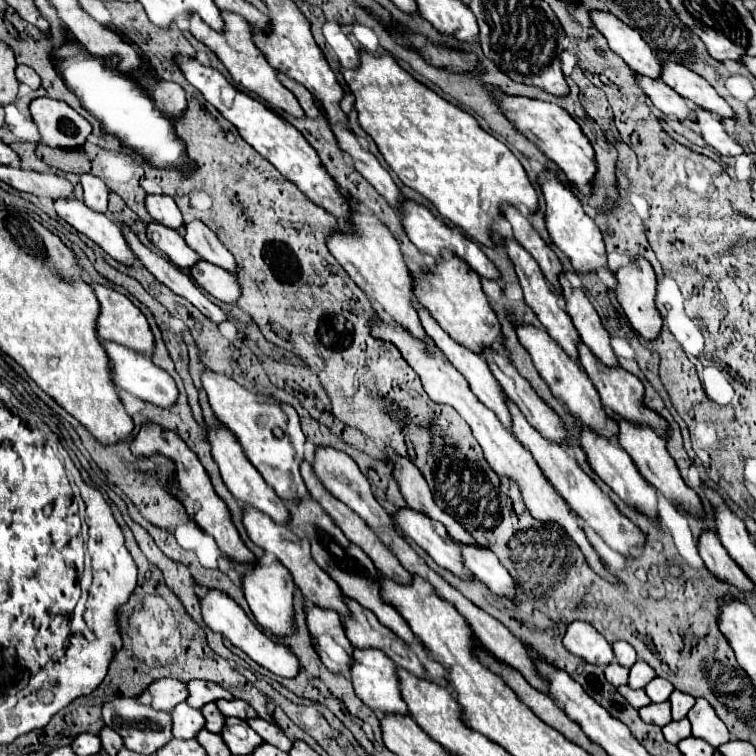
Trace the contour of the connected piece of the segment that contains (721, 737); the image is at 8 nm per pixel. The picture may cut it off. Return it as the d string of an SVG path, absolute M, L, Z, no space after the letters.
M696 698L696 704L692 706L688 720L692 722L692 736L706 740L714 748L730 740L726 724L718 718L716 710L704 698Z

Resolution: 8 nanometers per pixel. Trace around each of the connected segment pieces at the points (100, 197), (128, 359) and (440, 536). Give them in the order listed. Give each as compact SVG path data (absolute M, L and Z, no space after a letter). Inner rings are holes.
M80 174L80 182L84 188L84 202L96 212L106 212L108 206L108 194L106 194L106 184L92 176L92 174Z
M104 342L104 348L112 360L112 370L114 370L114 382L130 392L132 396L150 402L154 406L174 406L174 402L178 400L178 386L174 382L174 378L162 370L160 366L154 366L154 362L150 362L150 358L134 352L134 350L126 350L126 346L120 346L116 342Z
M398 508L394 512L394 520L404 536L422 546L438 566L444 566L458 576L468 576L468 570L462 566L458 546L446 534L446 528L440 522L426 518L426 514L416 514L416 510L410 508Z

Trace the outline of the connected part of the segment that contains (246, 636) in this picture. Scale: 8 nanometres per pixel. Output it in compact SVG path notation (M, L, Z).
M196 584L196 590L198 590L196 596L198 596L200 608L202 608L202 618L204 618L206 626L210 626L214 632L224 634L234 646L244 650L254 662L258 662L260 666L264 666L272 674L278 674L278 676L284 676L284 678L294 678L296 676L296 672L298 672L296 656L292 652L288 652L288 648L284 644L268 638L228 594L222 594L220 590L210 590L210 588L198 586L198 584Z

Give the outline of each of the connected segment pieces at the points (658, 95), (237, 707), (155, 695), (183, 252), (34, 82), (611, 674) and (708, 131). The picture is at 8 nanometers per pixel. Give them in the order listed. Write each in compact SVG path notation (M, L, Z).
M634 74L636 84L642 88L642 92L652 100L652 104L662 110L664 114L674 114L678 120L694 120L692 116L692 102L686 102L686 98L682 98L680 94L676 94L670 86L666 86L666 82L658 80L654 82L654 78L642 78L642 74Z
M240 698L222 700L222 702L216 702L216 706L218 706L218 710L222 710L224 716L236 716L236 718L242 718L242 720L258 716L256 710L246 700L240 700Z
M158 678L148 686L148 692L152 694L150 706L154 710L168 712L178 702L186 700L186 684L174 678Z
M150 222L146 224L146 236L180 268L190 268L194 262L200 260L198 254L184 242L178 230L170 230L168 226L162 226L158 222Z
M18 64L16 66L16 78L24 84L28 84L32 90L36 90L40 86L40 76L30 68L30 66L24 66L24 64Z
M612 660L612 662L604 668L604 674L606 674L606 680L608 680L612 686L622 686L622 684L626 684L626 680L628 680L628 668L620 666L616 660Z
M694 108L694 126L690 126L694 132L698 132L708 146L712 146L718 154L722 156L738 156L742 154L742 146L738 142L734 142L722 128L720 120L710 114L708 110L702 110L702 108Z

